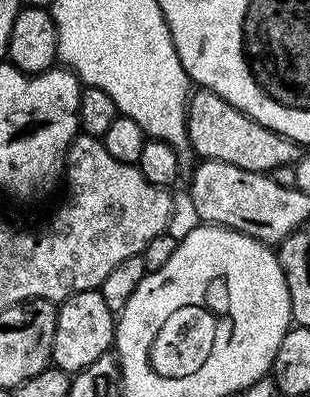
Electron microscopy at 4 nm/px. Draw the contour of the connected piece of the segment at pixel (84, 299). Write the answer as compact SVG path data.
M99 289L78 292L59 303L51 365L74 376L82 368L90 368L98 356L109 353L115 337L116 318L110 308L106 308L106 300L102 300Z

